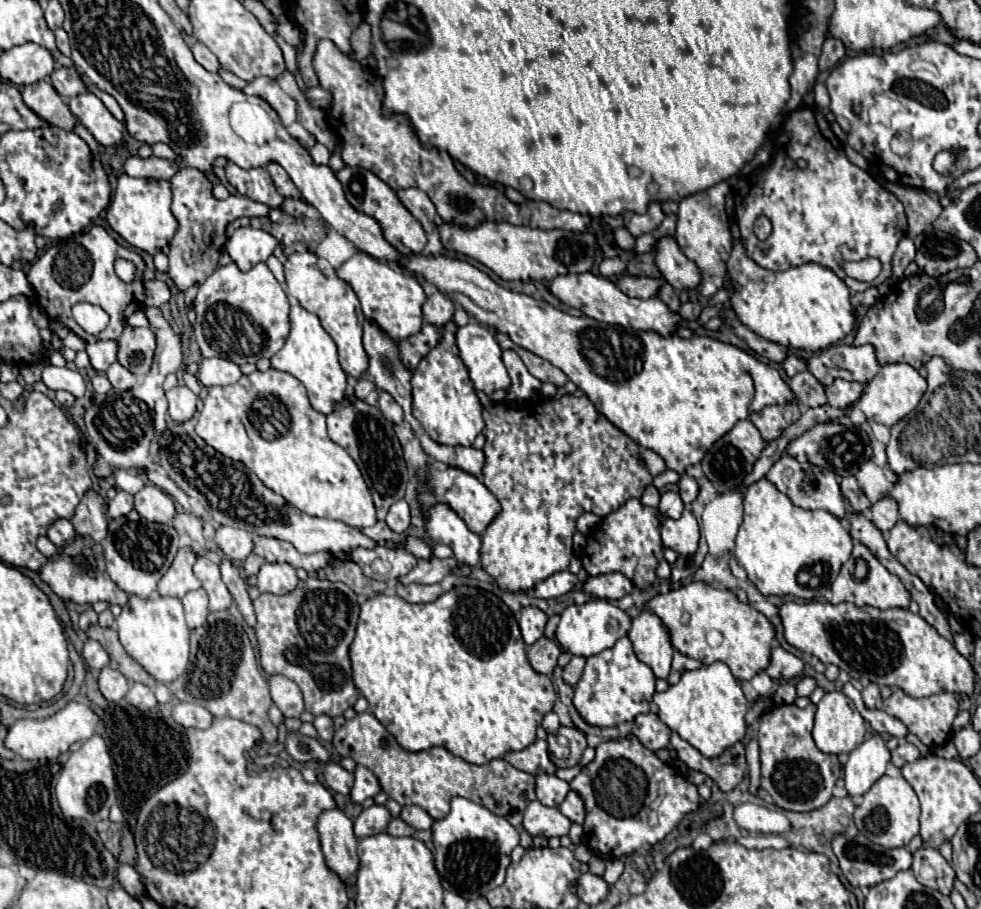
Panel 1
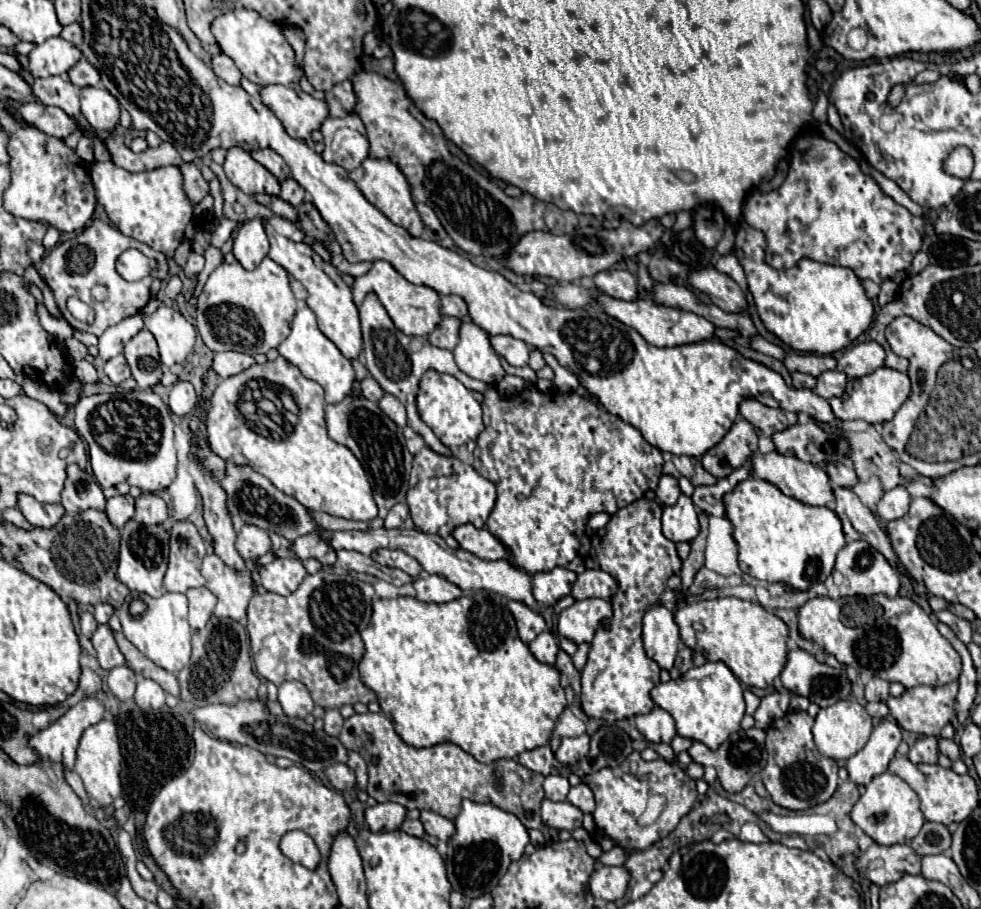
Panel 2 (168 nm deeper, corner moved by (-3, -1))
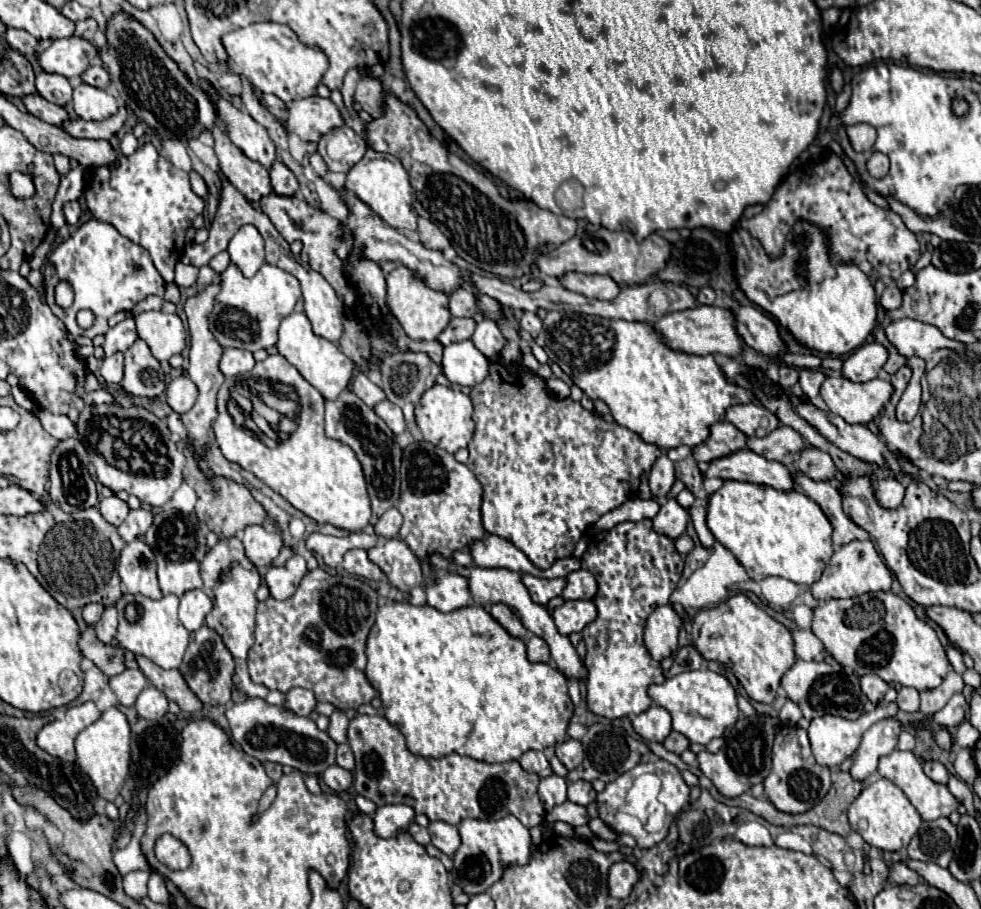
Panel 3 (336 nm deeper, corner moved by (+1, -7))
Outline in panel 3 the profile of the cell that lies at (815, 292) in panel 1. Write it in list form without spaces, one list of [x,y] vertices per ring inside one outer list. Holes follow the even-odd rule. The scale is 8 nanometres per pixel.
[[[798,220],[784,240],[784,254],[776,258],[770,258],[760,240],[750,236],[744,228],[736,228],[730,238],[736,254],[736,278],[742,292],[750,302],[758,304],[786,326],[802,344],[836,356],[848,354],[864,344],[876,326],[876,290],[858,264],[830,262],[830,242],[820,226]]]

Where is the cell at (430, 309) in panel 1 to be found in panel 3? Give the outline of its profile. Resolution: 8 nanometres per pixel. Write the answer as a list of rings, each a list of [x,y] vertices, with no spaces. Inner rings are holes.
[[[458,288],[450,294],[452,316],[474,316],[478,312],[478,298],[468,288]]]

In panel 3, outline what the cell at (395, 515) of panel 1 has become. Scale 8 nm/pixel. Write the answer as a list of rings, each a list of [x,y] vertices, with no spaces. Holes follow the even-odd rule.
[[[390,508],[388,512],[384,512],[384,516],[378,520],[378,524],[374,526],[374,532],[382,538],[394,538],[398,536],[398,530],[402,526],[402,514],[396,508]]]

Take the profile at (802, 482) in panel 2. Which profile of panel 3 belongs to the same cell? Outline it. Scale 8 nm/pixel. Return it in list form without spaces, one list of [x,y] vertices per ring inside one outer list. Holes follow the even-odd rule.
[[[738,450],[730,456],[722,456],[712,460],[704,478],[722,478],[722,480],[742,480],[754,484],[766,484],[776,490],[794,488],[794,480],[790,470],[780,462],[770,462],[764,456],[754,454],[752,450]]]

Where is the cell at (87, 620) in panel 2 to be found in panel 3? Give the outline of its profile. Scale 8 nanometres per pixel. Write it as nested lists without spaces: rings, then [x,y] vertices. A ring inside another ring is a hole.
[[[88,626],[80,634],[80,650],[84,658],[92,660],[96,668],[108,678],[126,670],[126,664],[124,664],[126,650],[122,646],[116,646],[116,650],[112,650],[110,644],[100,644],[100,640],[96,640],[96,632],[92,626]]]

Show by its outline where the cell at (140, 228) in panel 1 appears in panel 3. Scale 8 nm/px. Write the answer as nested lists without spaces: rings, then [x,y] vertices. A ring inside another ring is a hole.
[[[146,142],[134,154],[120,156],[116,168],[94,168],[84,196],[96,220],[112,224],[122,236],[144,246],[164,282],[174,280],[174,266],[184,252],[186,230],[204,210],[204,200],[192,192],[184,170],[178,170],[160,156],[152,142]]]

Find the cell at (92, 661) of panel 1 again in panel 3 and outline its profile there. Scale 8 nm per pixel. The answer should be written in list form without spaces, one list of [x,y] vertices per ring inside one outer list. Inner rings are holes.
[[[116,604],[112,606],[106,606],[102,618],[98,620],[98,624],[94,626],[98,638],[104,642],[104,644],[110,644],[116,636],[116,626],[118,626],[118,620],[116,620]]]

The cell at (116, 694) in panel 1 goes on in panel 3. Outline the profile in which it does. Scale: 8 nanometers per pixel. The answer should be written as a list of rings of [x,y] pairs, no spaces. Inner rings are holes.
[[[124,670],[122,674],[110,678],[110,688],[116,692],[122,706],[134,706],[138,694],[148,686],[146,676],[140,670]]]

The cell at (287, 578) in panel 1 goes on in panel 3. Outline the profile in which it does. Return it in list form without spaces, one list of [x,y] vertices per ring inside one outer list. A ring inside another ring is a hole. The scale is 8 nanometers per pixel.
[[[294,554],[282,566],[272,566],[266,572],[264,580],[272,592],[272,598],[286,600],[288,596],[292,596],[292,592],[296,592],[304,574],[306,574],[306,560],[300,554]]]

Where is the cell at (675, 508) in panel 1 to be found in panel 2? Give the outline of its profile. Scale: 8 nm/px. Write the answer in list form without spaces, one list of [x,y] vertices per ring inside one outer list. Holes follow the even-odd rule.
[[[662,476],[656,488],[656,496],[662,502],[662,506],[674,506],[676,498],[680,498],[682,490],[678,486],[678,480],[672,476]]]

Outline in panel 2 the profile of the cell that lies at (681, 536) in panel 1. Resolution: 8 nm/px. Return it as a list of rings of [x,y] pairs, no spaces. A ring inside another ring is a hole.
[[[682,494],[676,506],[664,508],[662,514],[662,532],[672,542],[692,542],[698,536],[700,524],[698,514],[692,504],[692,498]]]

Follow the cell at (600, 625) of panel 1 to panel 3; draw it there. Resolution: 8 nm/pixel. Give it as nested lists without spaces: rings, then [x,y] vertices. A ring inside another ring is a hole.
[[[566,600],[562,606],[554,608],[552,618],[560,634],[582,632],[582,628],[596,618],[596,606],[590,600]]]

